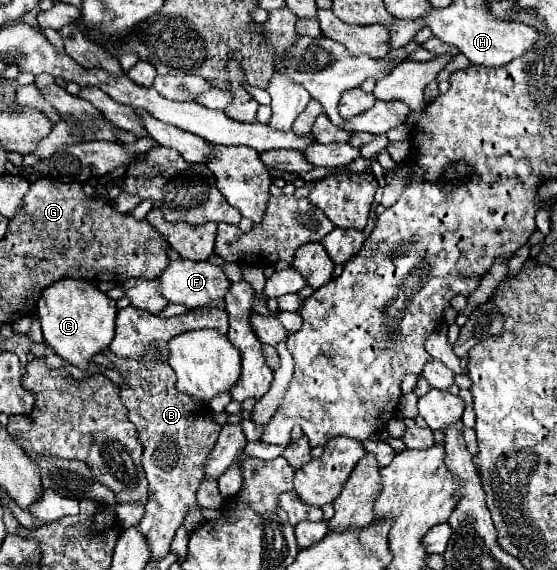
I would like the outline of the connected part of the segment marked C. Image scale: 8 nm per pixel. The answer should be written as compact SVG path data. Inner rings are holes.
M62 278L42 290L36 304L36 314L42 324L44 340L62 356L66 362L86 370L90 358L106 348L114 338L116 300L108 298L98 286L84 278Z

